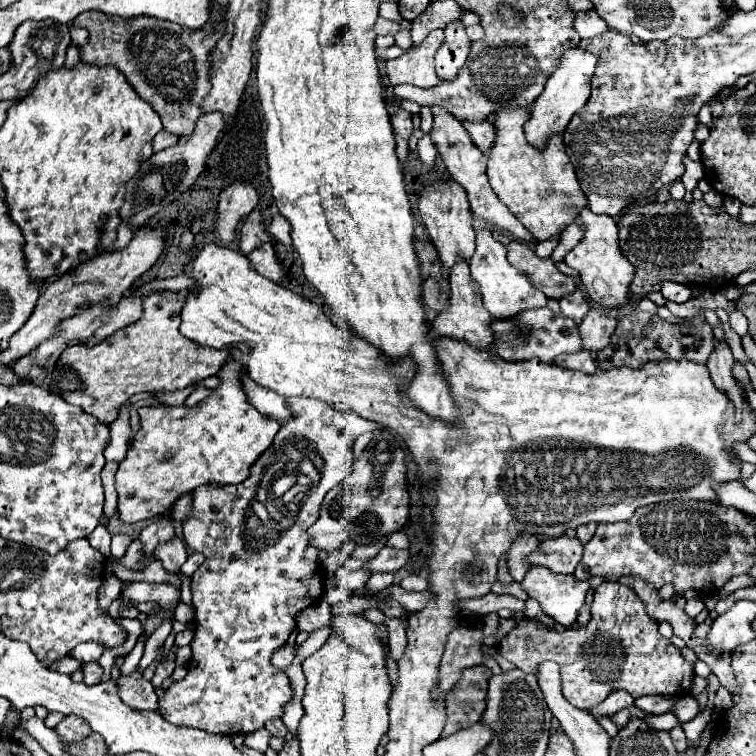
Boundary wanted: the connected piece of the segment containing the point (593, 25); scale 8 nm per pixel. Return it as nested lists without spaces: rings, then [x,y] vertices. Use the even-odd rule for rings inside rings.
[[[594,10],[576,14],[572,26],[574,26],[574,30],[580,34],[580,38],[594,38],[594,36],[602,34],[602,32],[608,28],[608,26],[604,24],[604,20],[600,20],[600,16],[598,16]]]

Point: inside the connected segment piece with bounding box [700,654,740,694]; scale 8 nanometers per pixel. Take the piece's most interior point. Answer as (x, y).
(721, 664)

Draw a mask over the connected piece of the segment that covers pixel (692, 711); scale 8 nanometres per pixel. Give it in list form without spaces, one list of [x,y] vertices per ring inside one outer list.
[[[684,696],[684,698],[680,698],[680,700],[676,702],[676,706],[672,708],[672,712],[680,718],[680,722],[688,722],[688,720],[692,720],[700,710],[702,710],[700,702],[698,702],[696,698],[692,698],[692,696]]]

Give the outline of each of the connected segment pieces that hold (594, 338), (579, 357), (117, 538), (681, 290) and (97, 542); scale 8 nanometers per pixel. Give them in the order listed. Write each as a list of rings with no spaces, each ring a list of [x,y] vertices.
[[[590,308],[588,316],[584,316],[580,324],[580,336],[584,342],[584,348],[588,350],[602,350],[608,344],[610,334],[616,328],[616,318],[598,312],[598,308]]]
[[[588,350],[576,352],[576,354],[564,354],[556,358],[556,364],[568,370],[580,370],[584,374],[594,374],[596,372],[596,360]]]
[[[114,534],[112,536],[112,556],[122,556],[126,552],[126,548],[130,546],[132,538],[126,534]]]
[[[668,280],[662,284],[660,292],[662,292],[662,296],[664,296],[666,300],[678,302],[678,304],[680,304],[680,302],[686,302],[686,300],[692,296],[692,292],[690,292],[688,286],[676,284],[676,282],[668,282]]]
[[[99,524],[87,538],[93,548],[96,548],[105,557],[111,556],[111,535],[106,527]]]

